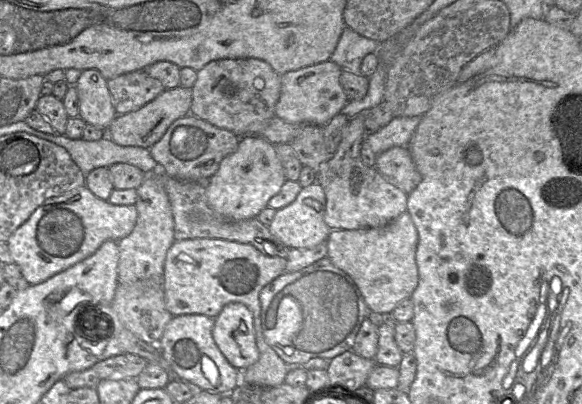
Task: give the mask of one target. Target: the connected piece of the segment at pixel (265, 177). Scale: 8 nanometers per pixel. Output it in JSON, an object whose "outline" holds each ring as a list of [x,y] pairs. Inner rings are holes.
{"outline":[[[259,135],[239,138],[236,151],[220,162],[218,170],[210,177],[209,184],[204,187],[210,207],[218,214],[234,220],[257,217],[287,180],[275,151],[275,145]]]}

